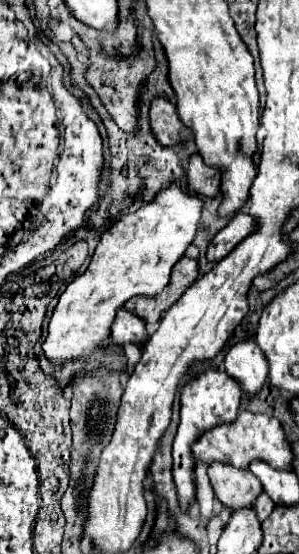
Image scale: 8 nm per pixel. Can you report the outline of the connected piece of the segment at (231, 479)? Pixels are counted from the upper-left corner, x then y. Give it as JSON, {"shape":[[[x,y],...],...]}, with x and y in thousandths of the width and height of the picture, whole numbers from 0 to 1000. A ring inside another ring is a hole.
{"shape":[[[709,838],[696,859],[722,899],[756,917],[836,917],[876,892],[876,874],[836,848],[809,852],[796,845],[756,845],[756,838]]]}

